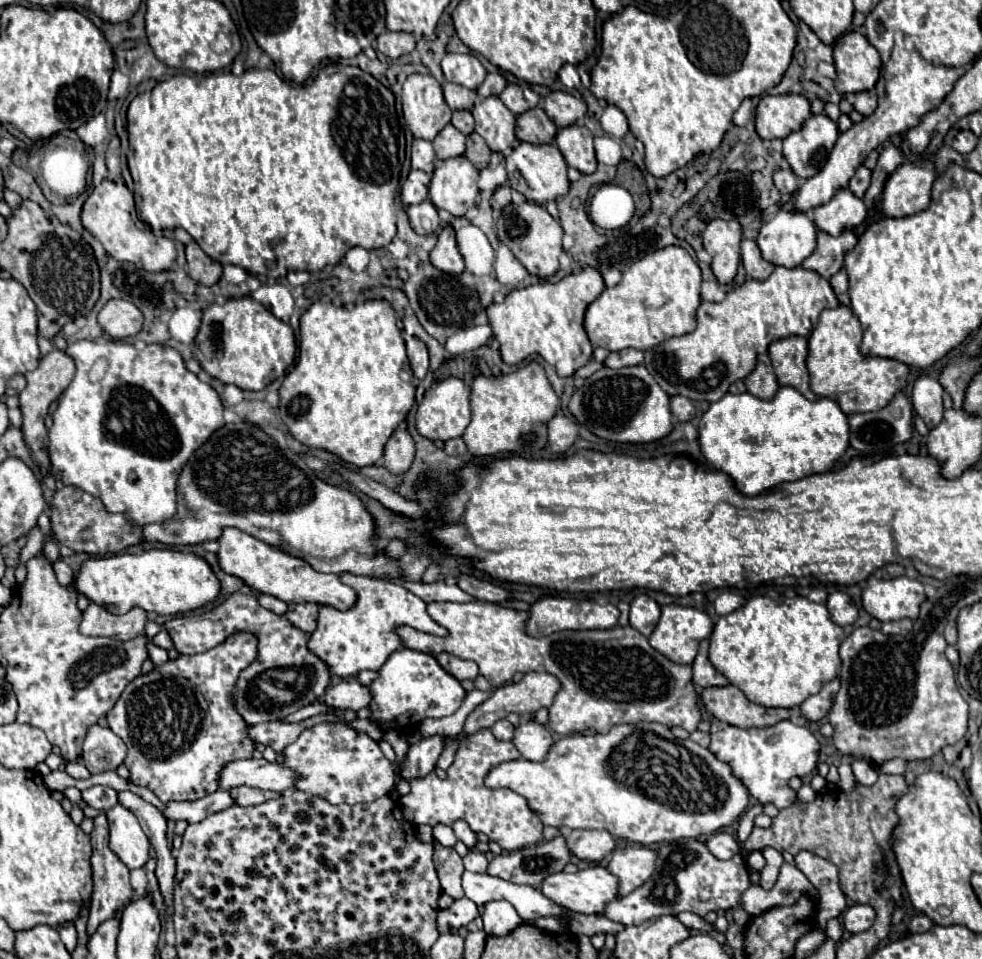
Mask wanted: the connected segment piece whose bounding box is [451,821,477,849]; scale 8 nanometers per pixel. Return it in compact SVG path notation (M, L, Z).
M455 821L451 827L453 827L453 831L455 831L455 835L457 835L457 839L459 839L459 841L463 841L469 849L471 849L471 847L475 847L477 837L475 837L475 833L469 829L469 825L467 825L465 821Z

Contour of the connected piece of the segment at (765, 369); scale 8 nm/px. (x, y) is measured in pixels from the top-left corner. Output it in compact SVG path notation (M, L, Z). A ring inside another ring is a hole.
M769 355L757 357L757 367L753 369L753 373L749 373L749 377L745 379L745 385L751 395L759 399L773 399L779 385L777 385Z

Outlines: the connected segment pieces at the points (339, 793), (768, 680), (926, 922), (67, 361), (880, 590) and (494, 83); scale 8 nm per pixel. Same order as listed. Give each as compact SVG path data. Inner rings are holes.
M325 721L307 727L283 749L283 767L297 775L295 789L317 795L331 805L371 803L391 791L395 773L391 761L381 753L377 741L367 733L355 731L345 721Z
M757 595L747 605L717 619L709 637L709 659L749 701L791 709L837 677L841 665L839 645L843 639L843 629L831 621L823 603L813 603L805 597L787 597L777 605L769 597Z
M915 915L911 921L909 921L909 931L911 933L925 933L933 927L931 919L927 915Z
M53 349L51 353L47 353L41 361L39 361L39 367L35 371L29 371L25 373L25 379L27 379L27 387L19 393L19 407L23 411L23 425L21 425L21 431L23 431L23 439L25 439L25 445L29 447L31 451L31 457L35 461L35 465L43 471L43 473L49 473L49 455L47 455L47 445L49 445L49 439L47 439L47 429L45 429L45 417L47 417L47 411L49 411L49 405L53 403L53 399L57 399L65 387L69 385L69 381L73 379L73 373L75 373L75 365L73 365L73 359L65 353L65 351L57 351Z
M907 575L895 579L869 577L869 587L863 591L865 611L879 621L917 619L923 601L927 599L923 583Z
M487 73L487 79L479 85L477 95L479 95L479 99L491 97L491 95L497 97L497 95L501 95L501 91L505 89L505 85L507 85L507 81L503 79L501 73Z

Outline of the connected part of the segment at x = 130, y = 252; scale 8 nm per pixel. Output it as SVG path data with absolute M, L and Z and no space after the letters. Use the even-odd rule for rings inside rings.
M109 179L99 183L85 201L81 219L83 219L83 227L105 247L105 251L115 261L129 261L137 269L159 273L159 271L167 271L177 257L175 243L165 237L155 237L151 233L151 227L137 217L133 193L125 185L117 185Z

